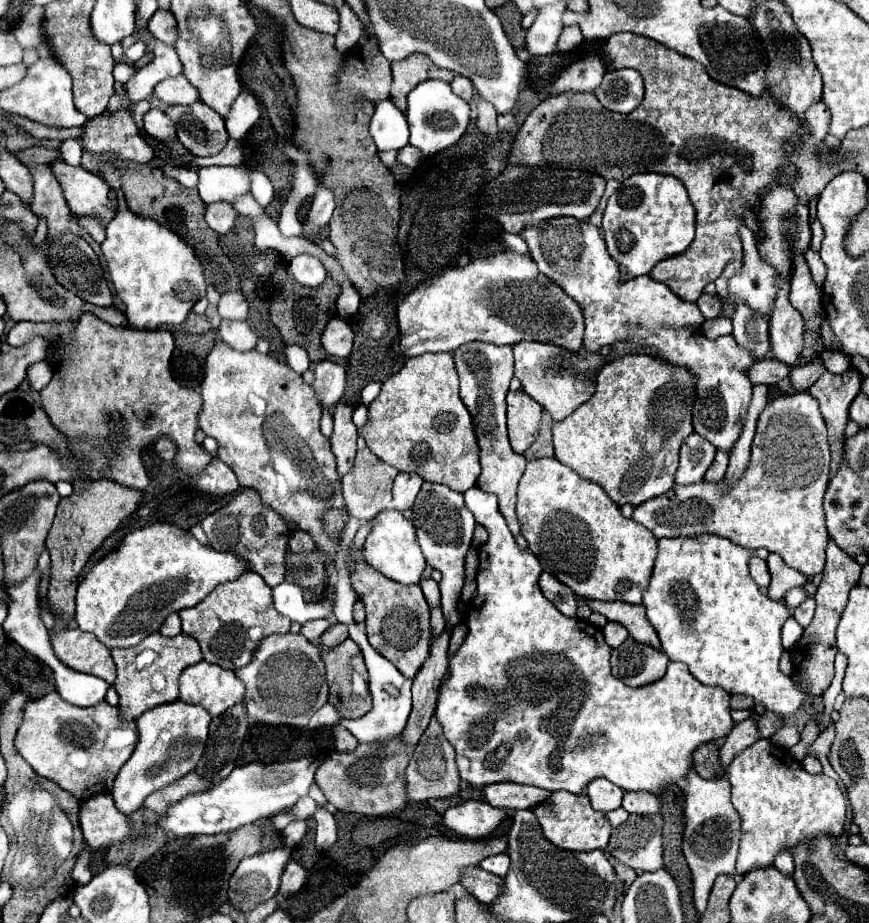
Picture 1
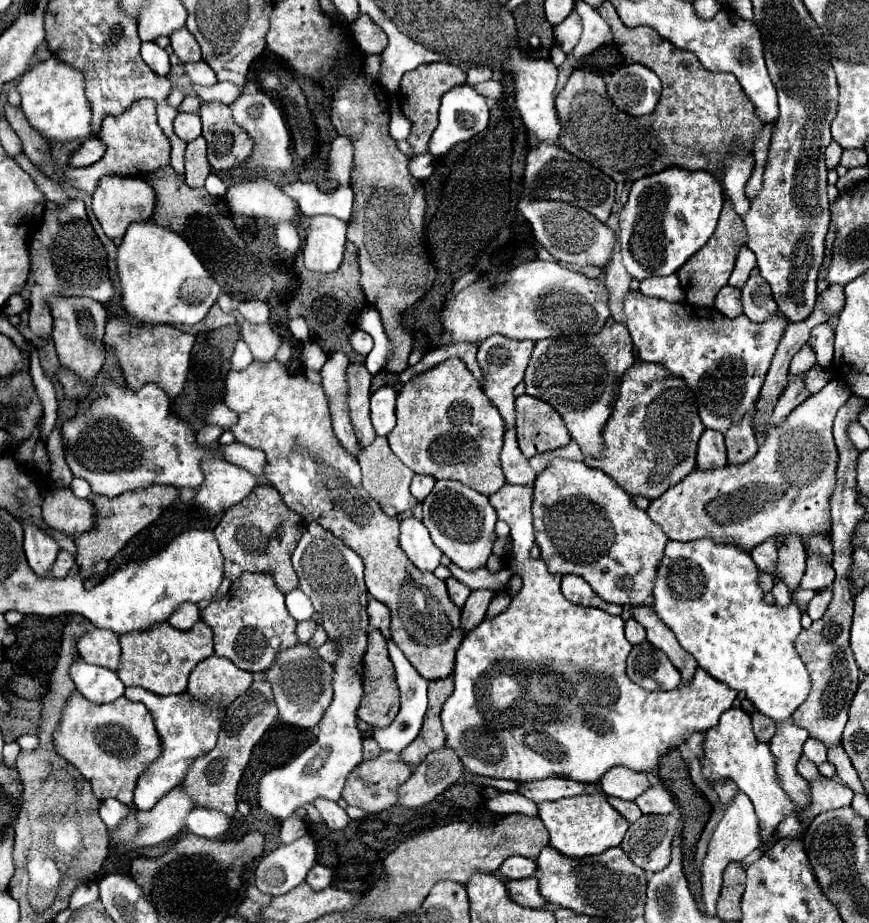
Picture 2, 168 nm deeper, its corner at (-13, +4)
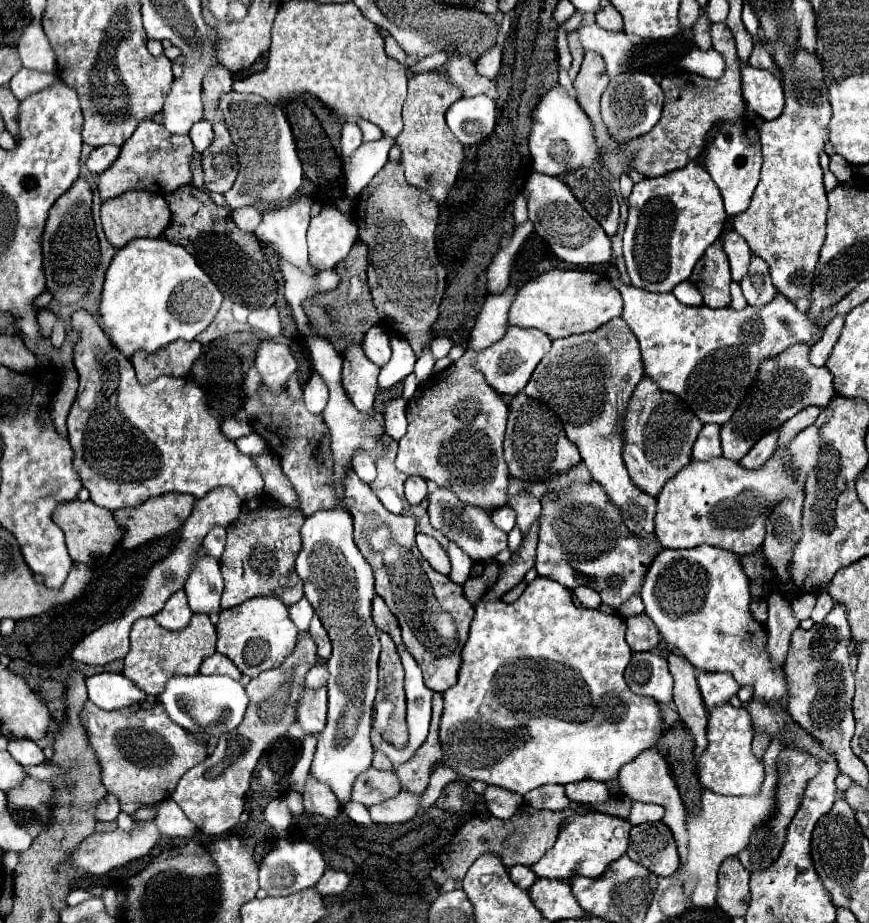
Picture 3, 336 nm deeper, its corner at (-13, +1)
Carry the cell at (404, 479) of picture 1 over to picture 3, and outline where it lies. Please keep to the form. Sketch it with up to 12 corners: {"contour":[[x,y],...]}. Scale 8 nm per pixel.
{"contour":[[406,480],[406,500],[416,506],[428,496],[426,480]]}

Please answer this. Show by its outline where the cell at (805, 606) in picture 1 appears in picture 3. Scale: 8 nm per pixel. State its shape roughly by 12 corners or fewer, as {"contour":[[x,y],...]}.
{"contour":[[820,592],[810,618],[822,622],[834,600]]}

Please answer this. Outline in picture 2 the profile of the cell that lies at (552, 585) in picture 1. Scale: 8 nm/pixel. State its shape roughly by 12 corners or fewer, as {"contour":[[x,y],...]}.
{"contour":[[574,575],[562,577],[562,593],[576,605],[620,615],[622,607],[600,601],[592,587]]}

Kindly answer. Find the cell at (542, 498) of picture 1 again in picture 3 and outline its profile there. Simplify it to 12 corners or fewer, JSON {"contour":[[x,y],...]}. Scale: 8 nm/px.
{"contour":[[594,480],[542,498],[536,572],[614,610],[660,550]]}

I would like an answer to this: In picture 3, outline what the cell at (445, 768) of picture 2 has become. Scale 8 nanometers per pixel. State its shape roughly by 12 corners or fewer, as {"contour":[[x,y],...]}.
{"contour":[[402,790],[392,800],[370,806],[376,824],[408,822],[424,794]]}

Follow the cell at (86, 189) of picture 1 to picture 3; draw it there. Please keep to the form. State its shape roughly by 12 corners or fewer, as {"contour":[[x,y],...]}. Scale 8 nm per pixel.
{"contour":[[130,190],[102,202],[114,248],[158,238],[170,224],[160,194]]}

